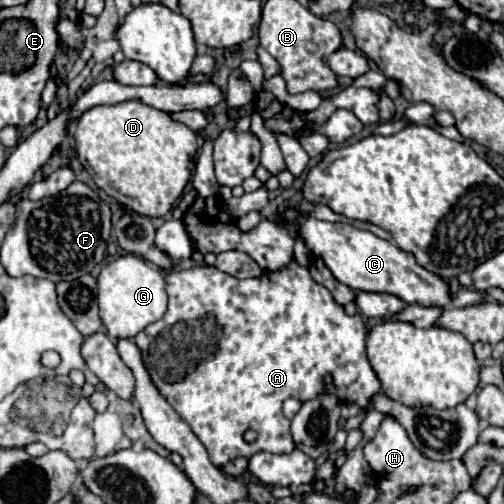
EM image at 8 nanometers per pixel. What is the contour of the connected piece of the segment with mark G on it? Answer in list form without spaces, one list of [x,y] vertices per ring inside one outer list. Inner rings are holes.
[[[122,254],[114,262],[106,264],[98,276],[98,304],[100,318],[104,322],[106,334],[112,340],[134,338],[148,324],[160,320],[166,312],[166,290],[164,276],[158,266],[146,262],[140,256]]]

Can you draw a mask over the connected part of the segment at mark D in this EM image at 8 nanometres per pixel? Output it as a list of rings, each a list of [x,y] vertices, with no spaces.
[[[136,100],[120,102],[114,106],[94,106],[84,112],[78,118],[74,142],[78,160],[92,174],[100,189],[120,204],[130,206],[134,212],[148,218],[166,216],[172,210],[174,202],[182,196],[182,190],[192,176],[194,156],[198,152],[198,134],[194,130],[180,122],[174,122],[166,112],[160,112]]]

